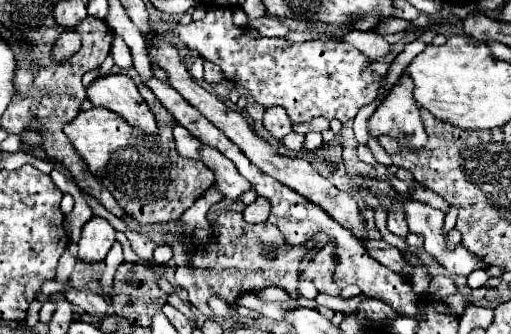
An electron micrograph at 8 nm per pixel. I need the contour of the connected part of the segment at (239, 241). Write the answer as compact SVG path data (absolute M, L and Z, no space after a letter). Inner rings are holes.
M222 212L218 216L218 220L214 222L214 226L216 226L216 230L214 230L212 240L206 246L198 248L198 254L194 254L194 258L184 256L184 244L178 242L174 234L166 236L166 242L174 248L178 266L206 268L206 272L208 272L206 278L190 278L190 280L182 282L184 290L190 296L190 302L204 316L212 316L212 312L208 308L208 298L212 294L216 294L232 304L240 294L254 292L262 286L278 286L278 288L284 288L294 298L298 296L296 286L298 286L298 274L300 274L300 260L304 258L308 248L314 246L312 242L308 242L306 246L290 248L284 244L284 238L274 224L268 224L268 222L248 224L240 212Z

